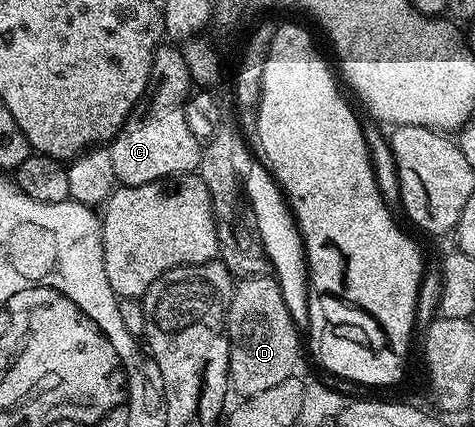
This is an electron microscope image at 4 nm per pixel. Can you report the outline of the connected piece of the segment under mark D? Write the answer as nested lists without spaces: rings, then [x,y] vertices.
[[[267,276],[264,278],[244,278],[235,281],[232,300],[228,304],[228,312],[226,313],[226,335],[230,341],[230,390],[233,393],[238,393],[237,397],[239,399],[251,398],[256,396],[256,392],[265,392],[267,388],[272,388],[284,380],[295,377],[297,370],[294,369],[298,366],[298,338],[300,338],[300,332],[296,328],[292,316],[288,316],[288,304],[284,304],[284,292],[280,292],[280,284],[277,278]]]

